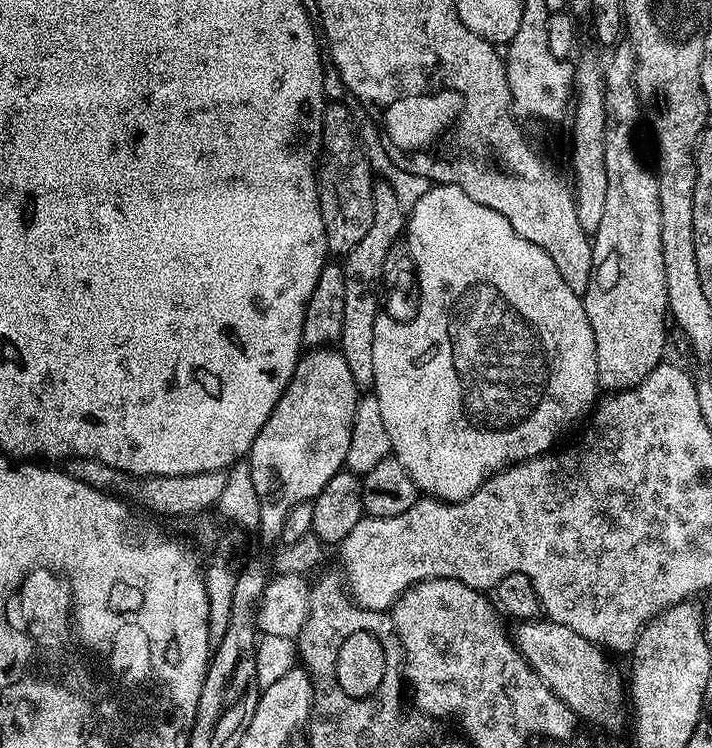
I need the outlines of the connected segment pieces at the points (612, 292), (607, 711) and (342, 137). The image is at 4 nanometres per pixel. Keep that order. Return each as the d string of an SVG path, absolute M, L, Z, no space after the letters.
M621 42L615 45L612 61L607 61L604 74L604 101L606 102L606 152L603 154L606 162L606 206L603 207L602 222L598 230L591 237L592 241L592 269L590 270L590 282L582 294L586 318L590 318L590 330L594 330L594 342L596 343L596 357L598 358L598 382L605 393L625 392L627 388L638 386L649 376L656 367L665 359L664 356L664 323L669 323L670 313L668 311L668 295L666 294L666 270L662 262L662 214L658 206L658 186L651 167L644 165L642 157L636 153L636 147L640 144L640 108L642 112L642 101L640 91L636 84L636 52L632 45Z
M537 618L517 623L514 628L514 643L516 649L524 655L524 661L531 664L532 669L542 678L542 682L554 695L558 696L563 704L576 713L577 717L589 720L608 732L616 732L624 724L624 708L626 712L626 688L620 685L620 676L616 668L607 660L605 649L593 640L582 638L574 630L554 623L547 618Z
M332 104L323 109L322 159L318 164L318 187L322 222L326 226L329 253L343 258L366 235L374 222L374 169L368 162L362 132L350 109Z

